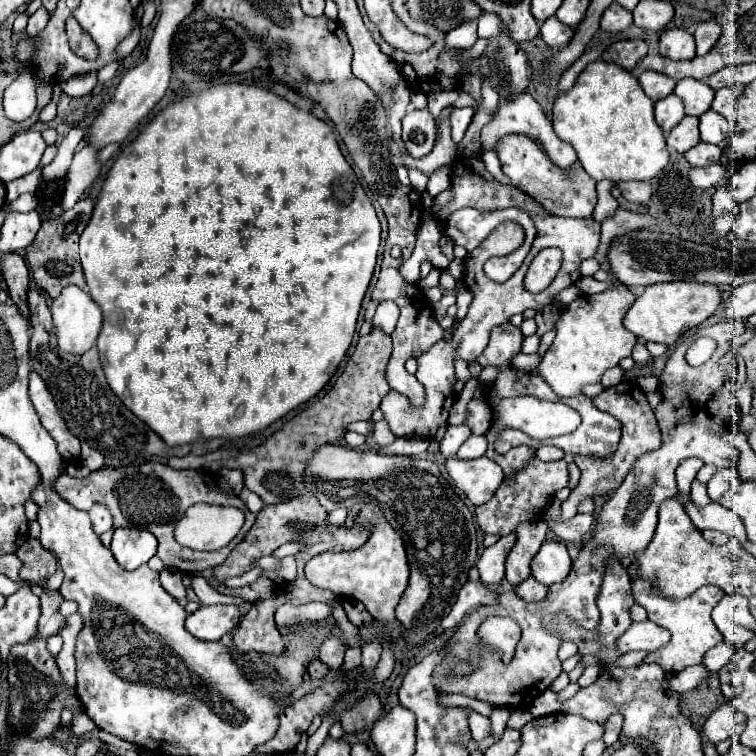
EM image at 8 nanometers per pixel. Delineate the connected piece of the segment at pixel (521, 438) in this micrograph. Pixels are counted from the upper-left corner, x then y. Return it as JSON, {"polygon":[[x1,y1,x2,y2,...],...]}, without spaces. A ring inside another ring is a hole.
{"polygon":[[503,429,499,435,497,435,497,441,495,441,495,451,499,453,507,453,511,447,515,445,531,445,531,448,537,450,540,448,540,441,535,439,529,439,525,433,517,431,517,429]]}

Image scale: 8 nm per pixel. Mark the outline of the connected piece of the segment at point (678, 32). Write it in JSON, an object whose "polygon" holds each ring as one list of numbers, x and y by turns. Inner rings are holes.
{"polygon":[[667,29,659,39,659,53,673,61,687,61,695,57,695,39,685,29]]}

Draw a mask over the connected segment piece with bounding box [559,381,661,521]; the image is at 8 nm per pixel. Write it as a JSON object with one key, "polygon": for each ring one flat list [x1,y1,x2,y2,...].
{"polygon":[[623,381,615,387,609,387,605,389,601,395,597,395,595,399,595,405,617,417,623,425,623,437,619,441,619,447,617,451,609,457,609,459,595,459,595,457,577,457,577,465,581,469,581,481,579,481,579,487,571,491,569,499,561,505,561,515,559,519,565,521,565,519,571,519,575,513,577,513,577,505,581,503,581,499,587,495,587,497,597,497,597,495,611,495,623,481,623,477,627,475,627,471,631,469,631,465,637,461,637,457,641,453,649,453,649,451,655,451,659,445,661,445,661,431,653,419,653,409,649,407,649,401,645,397,645,393,635,385,635,383,629,383,629,381]]}

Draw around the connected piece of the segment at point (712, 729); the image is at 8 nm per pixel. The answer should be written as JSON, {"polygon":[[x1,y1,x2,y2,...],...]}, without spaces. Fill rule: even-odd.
{"polygon":[[731,703,721,705,703,725,703,735,707,737,709,743,719,745,721,741,729,737,739,737,745,727,745,715,735,711]]}

